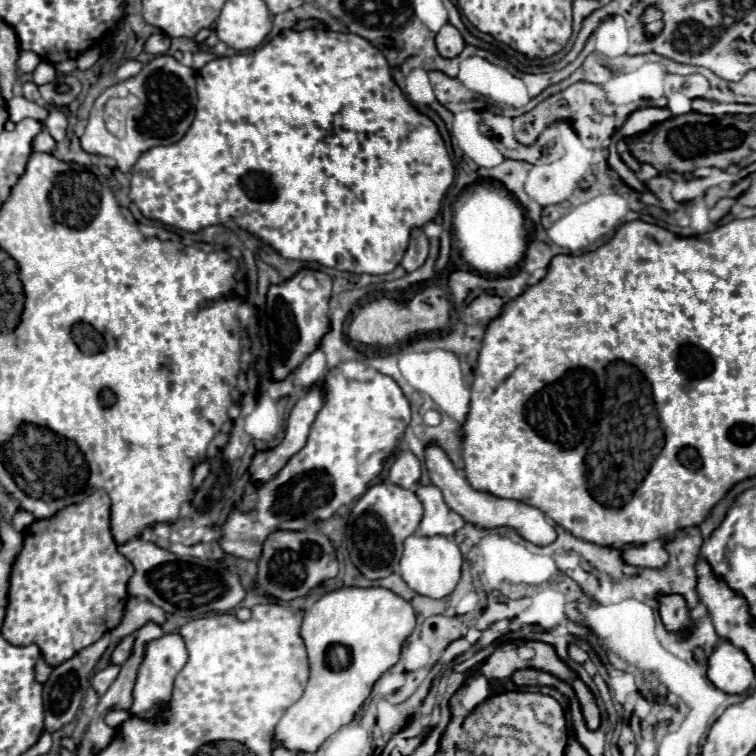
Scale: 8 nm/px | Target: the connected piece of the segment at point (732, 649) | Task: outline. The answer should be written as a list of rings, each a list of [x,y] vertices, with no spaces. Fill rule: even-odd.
[[[725,640],[709,656],[707,676],[725,694],[743,694],[751,688],[755,670],[747,654]]]

